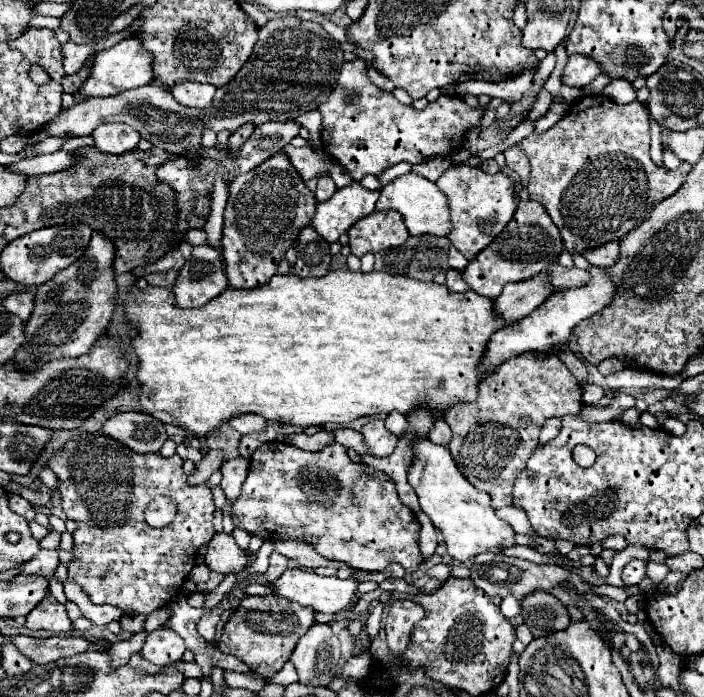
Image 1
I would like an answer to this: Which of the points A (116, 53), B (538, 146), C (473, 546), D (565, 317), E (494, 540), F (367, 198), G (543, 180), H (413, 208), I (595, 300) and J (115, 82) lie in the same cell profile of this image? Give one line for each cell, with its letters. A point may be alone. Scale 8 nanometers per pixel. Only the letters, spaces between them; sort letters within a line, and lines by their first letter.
A J
B G
C E
D I
F
H

